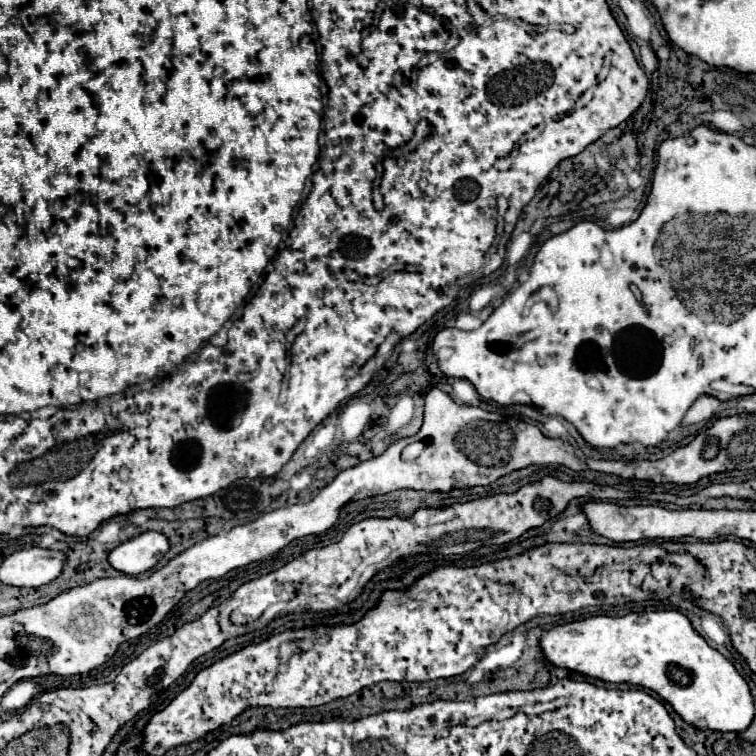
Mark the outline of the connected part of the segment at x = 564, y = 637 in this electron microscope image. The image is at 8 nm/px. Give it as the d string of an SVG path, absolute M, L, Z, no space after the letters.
M677 610L631 612L621 618L591 616L553 626L541 636L539 648L543 658L557 668L603 682L627 682L657 692L687 724L699 730L741 732L755 716L747 682L723 654L707 646L687 616Z

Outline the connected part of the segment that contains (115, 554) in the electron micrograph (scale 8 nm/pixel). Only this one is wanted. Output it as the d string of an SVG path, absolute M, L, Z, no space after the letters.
M143 532L109 552L109 564L129 576L151 570L169 550L169 542L159 532Z

